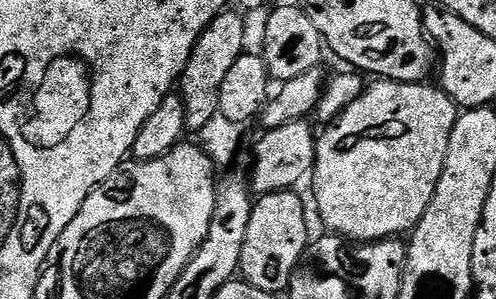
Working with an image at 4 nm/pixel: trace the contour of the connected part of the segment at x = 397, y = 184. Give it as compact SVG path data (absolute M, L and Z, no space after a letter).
M388 80L374 81L374 86L366 85L361 95L348 106L334 122L328 123L325 130L320 131L317 138L317 155L313 165L311 183L313 182L313 202L317 205L317 214L321 222L326 226L330 235L344 238L354 244L362 242L382 242L384 238L397 238L405 236L419 224L423 212L427 212L427 204L435 196L435 188L439 184L439 176L443 172L443 160L447 160L447 144L451 140L451 128L455 128L459 108L445 95L440 88L429 87L429 84L415 82L391 82Z

